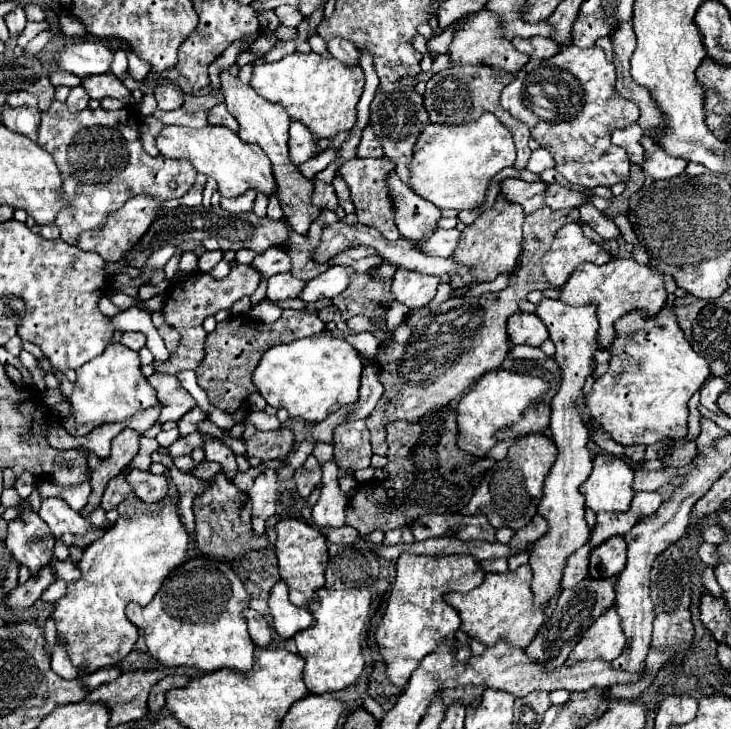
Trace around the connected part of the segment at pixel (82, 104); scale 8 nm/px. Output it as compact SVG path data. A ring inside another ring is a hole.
M74 87L74 89L70 91L68 99L66 99L66 105L68 105L68 109L70 109L72 113L78 113L78 111L82 111L82 109L88 107L88 101L90 101L88 93L86 93L82 87Z

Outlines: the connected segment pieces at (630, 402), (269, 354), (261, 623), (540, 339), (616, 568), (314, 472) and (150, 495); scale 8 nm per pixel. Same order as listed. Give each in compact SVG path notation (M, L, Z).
M668 303L654 317L644 317L642 311L626 313L614 323L614 331L612 345L604 349L610 353L610 367L584 397L590 415L620 445L654 445L664 437L682 439L688 431L688 401L710 377L710 365L692 351L674 319L674 305Z
M332 331L314 337L302 337L298 341L276 345L268 349L252 381L268 405L286 409L290 417L302 417L306 421L322 421L338 407L358 401L362 361L360 353L346 339L336 337Z
M254 609L246 611L246 621L248 621L248 629L254 645L260 649L266 649L272 643L272 627L268 625L268 621Z
M518 311L508 319L508 337L512 345L540 347L548 339L548 329L536 315Z
M616 535L592 551L588 577L608 579L618 575L624 569L624 565L626 565L626 543L620 535Z
M310 455L294 475L296 489L298 493L302 493L302 497L308 497L308 487L316 487L320 483L320 473L322 473L322 465L314 455Z
M132 469L128 475L128 481L134 487L134 493L138 493L138 497L146 503L160 501L168 491L166 475L154 475L150 471Z

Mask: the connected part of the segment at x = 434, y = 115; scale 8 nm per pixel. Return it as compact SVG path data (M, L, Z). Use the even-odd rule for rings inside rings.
M452 65L436 75L432 75L426 83L426 93L424 93L424 105L430 115L432 123L464 123L464 121L474 121L482 115L482 111L494 113L514 135L518 159L514 163L516 169L524 169L530 157L530 127L524 121L514 119L506 109L500 105L500 93L502 89L514 81L512 73L506 73L504 69L490 69L490 65Z

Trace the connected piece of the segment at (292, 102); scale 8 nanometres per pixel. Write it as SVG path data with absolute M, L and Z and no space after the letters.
M296 51L280 61L256 65L250 85L268 101L282 103L292 119L302 121L318 139L324 139L354 127L356 105L364 87L364 71L360 65L350 67L334 57L324 57L314 51Z

